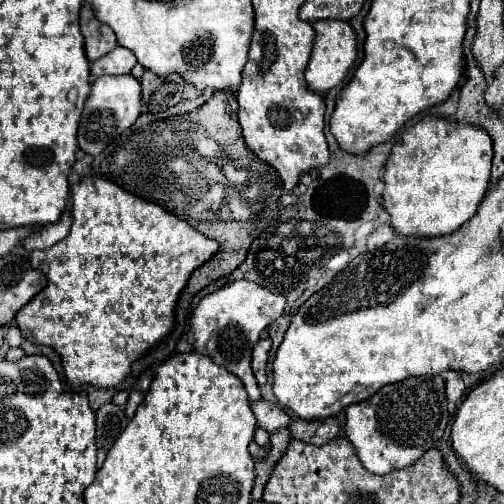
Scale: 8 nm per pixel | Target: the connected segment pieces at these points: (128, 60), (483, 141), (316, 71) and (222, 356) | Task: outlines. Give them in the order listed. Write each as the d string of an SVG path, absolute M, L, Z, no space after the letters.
M117 47L115 51L103 55L95 63L91 63L91 75L93 77L99 77L99 75L125 75L133 69L135 63L137 63L137 59L131 51L127 51L125 47Z
M427 115L415 127L405 131L401 139L393 145L393 151L385 165L385 189L383 189L383 207L389 213L391 227L397 235L405 237L443 237L459 229L469 221L479 203L485 197L491 173L491 137L487 131L475 125L461 125L457 121L447 121L435 115Z
M339 19L315 21L313 29L315 29L315 41L313 41L309 63L305 67L305 81L307 81L307 89L311 89L315 93L325 93L325 91L333 89L335 85L339 85L343 81L343 77L347 75L349 67L353 65L353 61L357 57L357 39L355 39L351 25L347 21L339 21Z
M233 281L205 295L193 309L191 333L195 337L195 351L211 357L217 365L237 375L243 381L251 403L255 403L261 397L257 379L251 371L253 347L259 341L263 329L267 329L285 311L285 305L287 301L283 299L283 295L271 293L265 287L259 287L251 281Z

